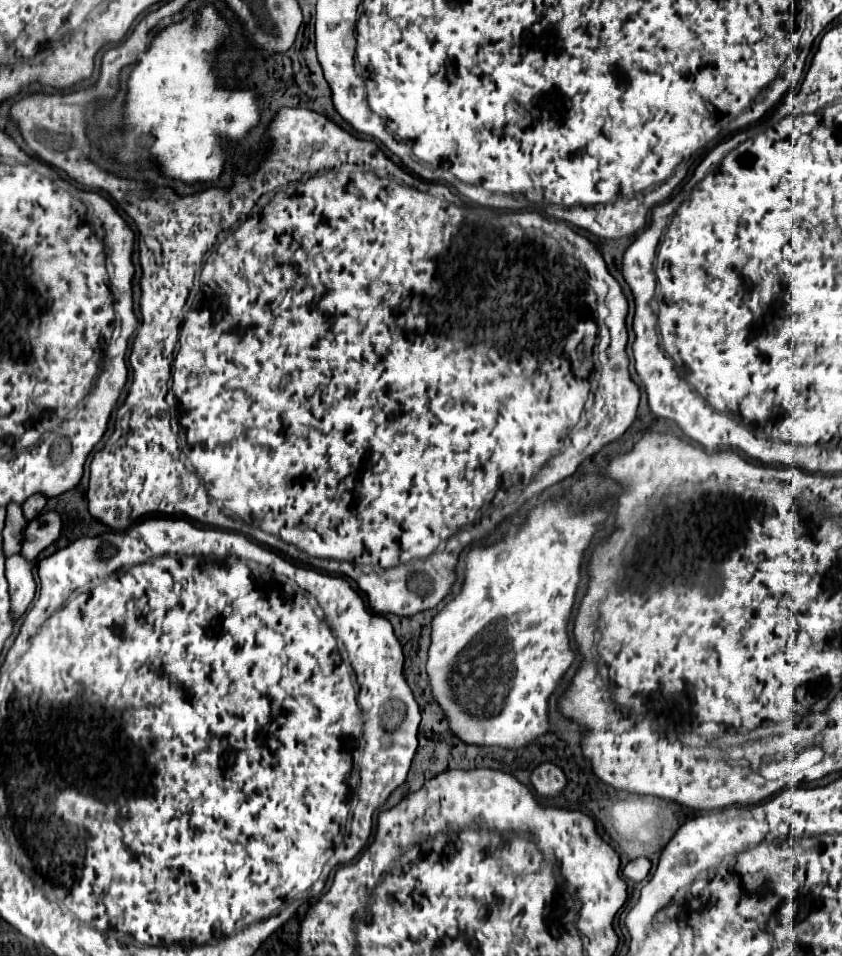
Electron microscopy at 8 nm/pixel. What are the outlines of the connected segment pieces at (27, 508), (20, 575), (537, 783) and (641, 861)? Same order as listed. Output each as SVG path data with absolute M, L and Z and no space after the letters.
M32 495L32 497L26 499L24 505L22 505L24 517L26 517L28 521L32 521L34 517L40 515L40 511L44 509L44 505L46 505L46 497L42 497L42 495Z
M12 555L6 559L6 579L8 593L12 601L12 621L16 621L34 599L36 583L32 577L32 565L22 555Z
M540 763L532 775L530 775L530 781L534 785L534 789L544 795L544 797L550 797L550 795L556 795L564 789L566 785L566 777L562 773L560 767L556 767L554 763Z
M638 857L638 859L630 861L630 863L624 867L622 873L624 873L626 879L632 879L632 881L640 883L640 881L648 875L648 871L650 871L650 861L648 861L646 857Z

